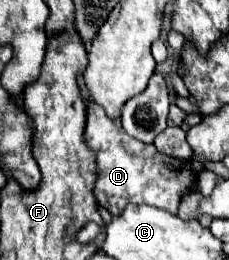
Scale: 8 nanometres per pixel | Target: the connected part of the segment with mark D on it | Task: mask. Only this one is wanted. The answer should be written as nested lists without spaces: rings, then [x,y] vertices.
[[[81,80],[81,94],[87,102],[87,128],[85,128],[85,144],[89,150],[93,150],[95,154],[95,162],[97,162],[97,182],[95,182],[95,188],[93,188],[93,194],[99,202],[99,206],[107,208],[113,216],[121,214],[123,208],[133,202],[133,204],[149,204],[149,206],[155,206],[155,208],[163,208],[167,212],[173,212],[177,214],[177,206],[179,206],[179,200],[181,196],[185,194],[185,190],[189,190],[195,182],[195,172],[191,170],[189,162],[183,162],[183,160],[177,160],[177,158],[171,158],[171,156],[165,156],[161,154],[153,144],[147,146],[135,138],[131,138],[129,134],[125,134],[125,130],[121,128],[121,122],[119,120],[109,120],[105,116],[105,110],[101,106],[95,106],[89,102],[87,98],[87,90],[85,90],[85,82]]]

